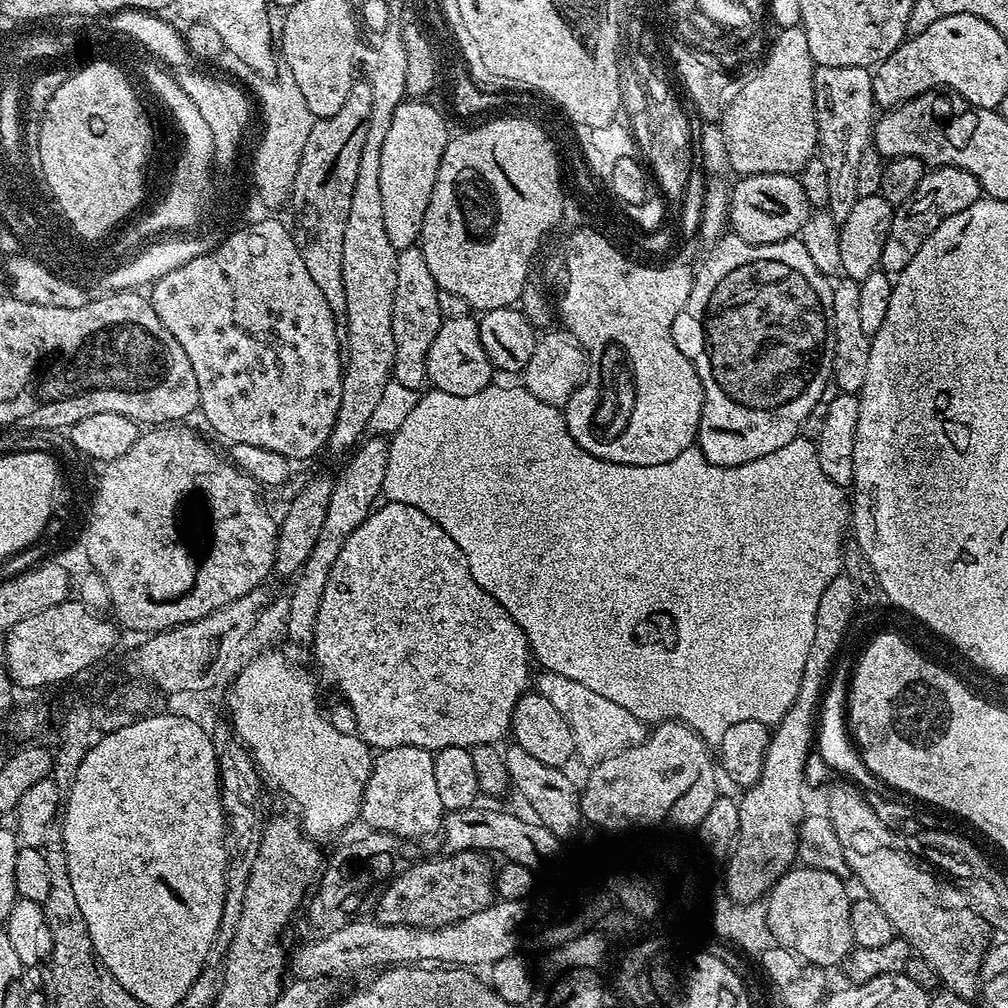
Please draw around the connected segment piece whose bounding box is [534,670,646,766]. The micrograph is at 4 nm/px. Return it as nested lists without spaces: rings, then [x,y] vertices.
[[[541,671],[535,677],[535,691],[541,692],[558,709],[558,714],[566,718],[570,730],[574,734],[576,756],[584,759],[588,766],[601,764],[606,758],[614,758],[622,750],[643,742],[646,725],[643,720],[634,718],[630,710],[610,702],[610,698],[602,698],[602,694],[582,686],[582,682],[574,682],[557,672]]]

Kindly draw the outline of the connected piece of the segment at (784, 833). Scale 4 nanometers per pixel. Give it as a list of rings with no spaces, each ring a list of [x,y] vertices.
[[[841,574],[834,577],[830,586],[822,590],[814,642],[810,642],[810,654],[806,654],[806,670],[802,674],[798,698],[794,698],[794,706],[790,706],[780,723],[771,729],[761,774],[756,784],[743,793],[744,797],[739,797],[738,838],[723,869],[725,872],[722,888],[730,899],[740,904],[750,904],[767,897],[781,874],[797,863],[800,825],[806,815],[804,767],[808,764],[808,743],[811,745],[814,740],[817,709],[821,707],[822,693],[825,691],[830,669],[838,656],[836,651],[844,644],[852,611],[857,611],[857,608],[854,586],[851,585],[849,576]]]

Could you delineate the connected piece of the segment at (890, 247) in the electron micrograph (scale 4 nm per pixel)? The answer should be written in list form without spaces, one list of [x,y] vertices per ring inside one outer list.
[[[933,167],[931,170],[925,171],[922,182],[918,182],[918,190],[914,190],[914,194],[910,194],[910,198],[906,198],[906,202],[895,205],[890,222],[890,234],[886,234],[886,246],[882,246],[880,268],[889,274],[899,274],[902,270],[906,270],[906,266],[910,266],[910,258],[914,258],[918,246],[922,246],[924,239],[940,225],[941,220],[945,220],[950,214],[958,214],[958,210],[966,210],[966,206],[974,206],[974,202],[981,199],[981,196],[982,189],[978,178],[974,178],[974,174],[970,174],[966,170]]]

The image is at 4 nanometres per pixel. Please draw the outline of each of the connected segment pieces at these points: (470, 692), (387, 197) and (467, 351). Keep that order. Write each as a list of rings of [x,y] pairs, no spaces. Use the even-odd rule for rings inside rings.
[[[381,503],[364,519],[362,526],[358,526],[358,530],[354,530],[354,534],[346,538],[330,570],[326,590],[322,590],[322,606],[318,606],[310,652],[311,655],[316,655],[316,664],[320,667],[321,674],[330,683],[336,684],[337,690],[344,695],[343,703],[353,716],[355,735],[373,750],[409,744],[435,754],[446,746],[462,746],[471,750],[480,744],[496,744],[503,736],[509,735],[514,706],[518,706],[518,698],[529,691],[534,680],[532,647],[528,645],[526,634],[518,626],[518,622],[514,622],[508,611],[490,594],[486,594],[486,590],[482,590],[478,582],[474,582],[474,574],[470,574],[466,554],[462,554],[458,542],[454,542],[454,538],[450,538],[450,534],[446,534],[446,530],[442,530],[438,522],[409,504]]]
[[[420,98],[405,99],[394,110],[386,142],[382,142],[382,214],[386,218],[386,234],[397,250],[413,247],[420,239],[426,206],[450,139],[443,114],[434,105],[423,103],[426,102]]]
[[[475,315],[441,319],[438,334],[434,334],[434,342],[430,342],[430,354],[426,354],[426,370],[427,383],[435,391],[455,396],[478,394],[478,390],[493,383],[494,369],[482,346],[480,326]]]

